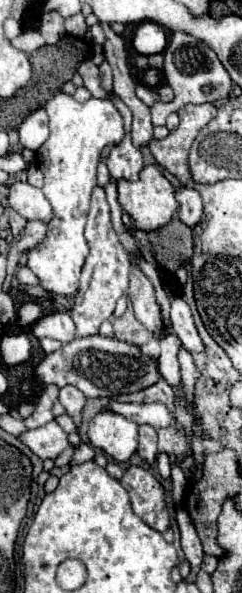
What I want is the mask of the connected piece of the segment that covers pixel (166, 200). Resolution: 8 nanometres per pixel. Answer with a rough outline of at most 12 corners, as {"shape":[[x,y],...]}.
{"shape":[[156,166],[136,182],[118,180],[118,202],[144,232],[178,210]]}

